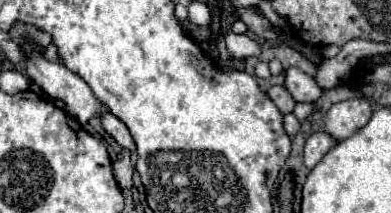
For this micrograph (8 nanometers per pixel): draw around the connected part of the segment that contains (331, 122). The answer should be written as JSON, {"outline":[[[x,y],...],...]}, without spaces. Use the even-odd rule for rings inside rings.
{"outline":[[[355,97],[349,101],[335,103],[327,111],[325,131],[329,131],[329,135],[333,135],[335,141],[343,141],[351,137],[357,129],[367,125],[367,121],[371,119],[371,113],[373,109],[365,97]]]}

